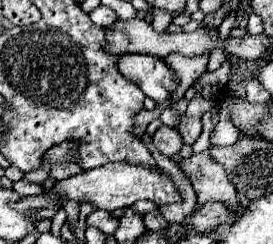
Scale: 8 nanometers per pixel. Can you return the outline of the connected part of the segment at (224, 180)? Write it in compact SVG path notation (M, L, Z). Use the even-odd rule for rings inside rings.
M211 146L201 154L193 154L191 158L179 164L179 168L189 174L191 184L197 192L197 198L199 198L197 208L209 200L221 200L231 210L241 208L235 188L227 176L227 170L223 168L223 164L215 162L209 152L211 152Z

